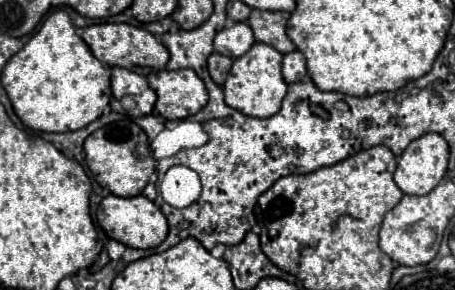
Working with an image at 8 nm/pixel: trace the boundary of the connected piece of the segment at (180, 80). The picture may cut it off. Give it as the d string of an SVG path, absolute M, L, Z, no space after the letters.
M193 69L155 71L147 75L147 81L157 93L155 111L165 119L179 121L207 105L207 89Z

